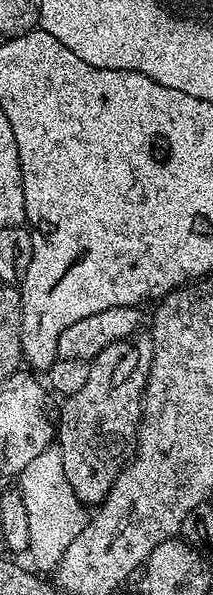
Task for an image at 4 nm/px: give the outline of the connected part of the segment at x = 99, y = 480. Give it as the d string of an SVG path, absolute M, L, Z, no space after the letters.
M137 332L134 339L110 343L90 362L86 387L63 398L54 437L64 456L68 482L85 507L95 507L106 499L110 487L136 452L136 435L144 413L144 388L152 366L152 334Z

